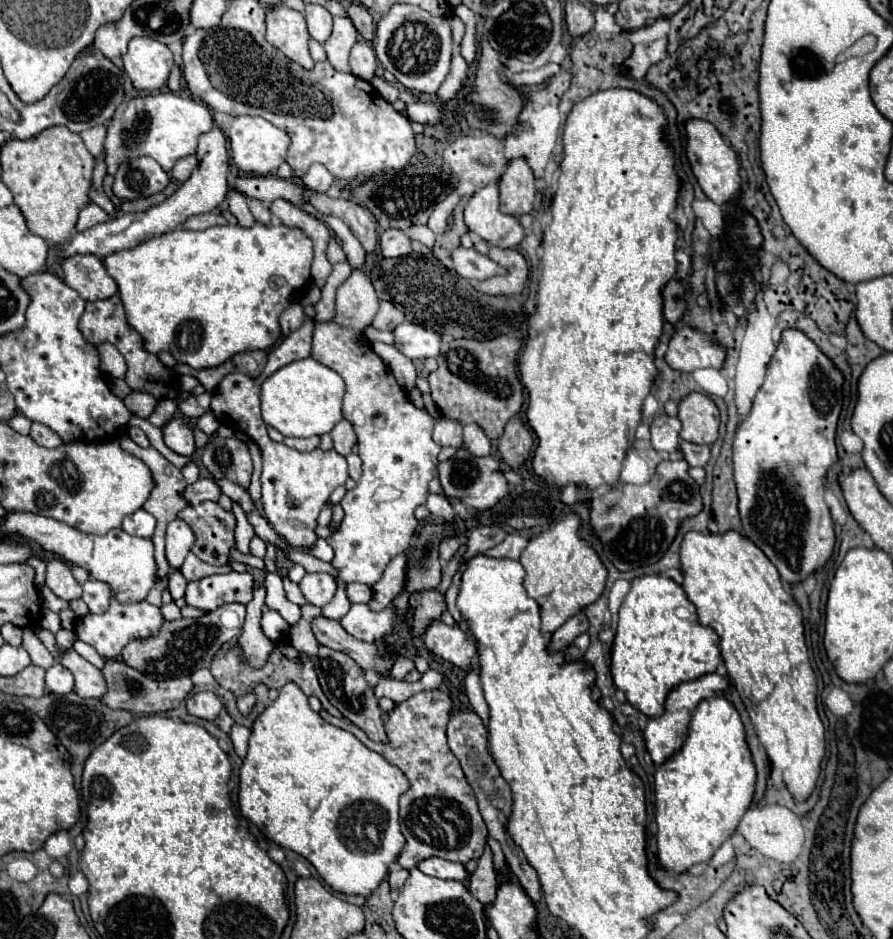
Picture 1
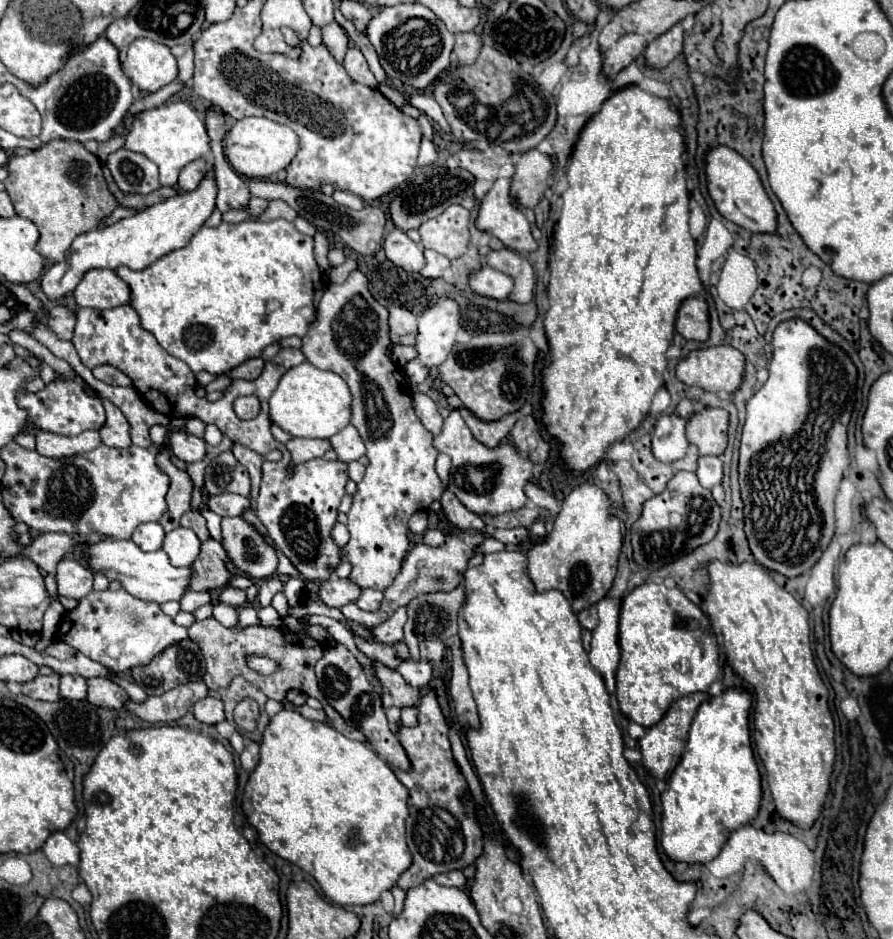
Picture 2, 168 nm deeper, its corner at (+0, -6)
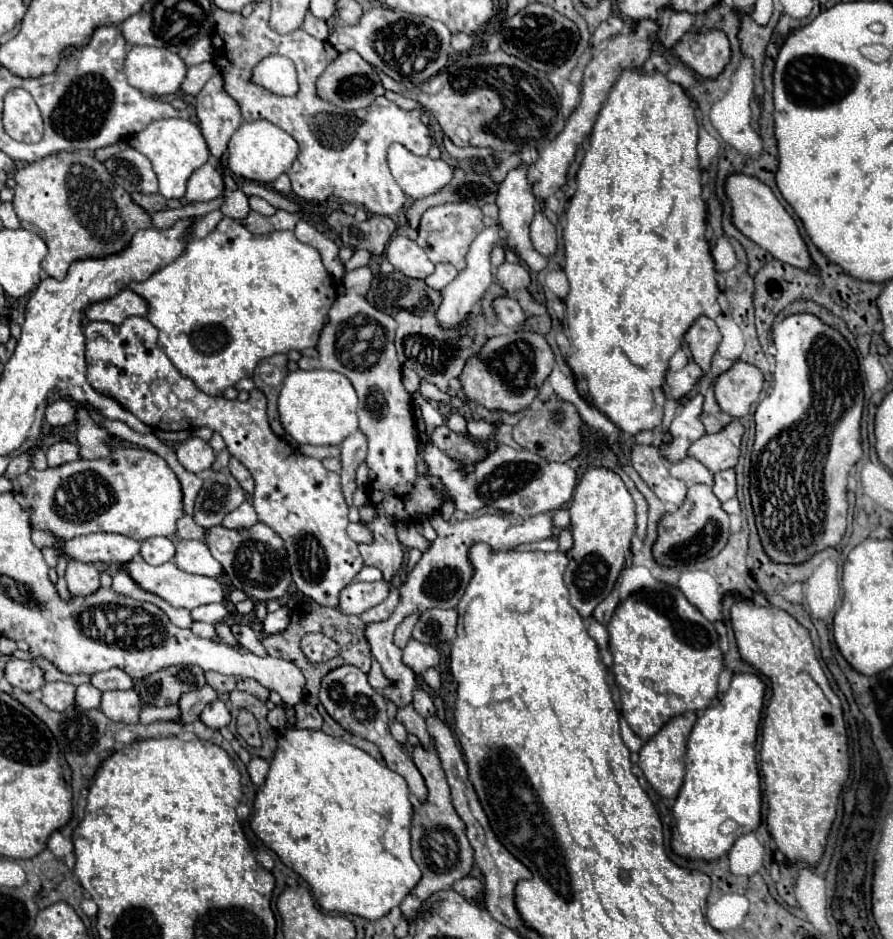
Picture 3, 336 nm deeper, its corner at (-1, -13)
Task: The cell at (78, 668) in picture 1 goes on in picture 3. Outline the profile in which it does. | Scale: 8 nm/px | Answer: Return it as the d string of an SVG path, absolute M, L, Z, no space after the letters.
M129 689L129 691L105 691L101 695L101 705L99 709L115 723L137 723L139 721L139 709L141 701L139 695Z

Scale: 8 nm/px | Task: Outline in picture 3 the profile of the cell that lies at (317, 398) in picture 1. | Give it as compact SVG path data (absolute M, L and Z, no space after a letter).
M299 369L289 373L283 381L277 409L283 429L301 445L339 445L349 433L357 431L357 393L345 375L335 371Z

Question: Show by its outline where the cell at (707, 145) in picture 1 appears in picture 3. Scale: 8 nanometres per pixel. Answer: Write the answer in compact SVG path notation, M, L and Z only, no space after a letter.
M731 173L727 175L725 181L725 195L731 201L731 219L733 225L751 241L755 241L759 247L763 247L765 251L769 251L775 259L813 271L813 263L811 257L807 253L805 241L801 239L795 221L791 219L791 215L785 211L785 207L779 203L779 199L773 195L773 191L759 181L757 177L749 177L743 173Z

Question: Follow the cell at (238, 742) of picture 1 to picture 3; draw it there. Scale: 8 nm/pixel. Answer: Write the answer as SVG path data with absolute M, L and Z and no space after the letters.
M251 757L251 761L247 763L247 771L251 775L251 781L259 787L265 781L265 775L269 771L269 763L263 757Z

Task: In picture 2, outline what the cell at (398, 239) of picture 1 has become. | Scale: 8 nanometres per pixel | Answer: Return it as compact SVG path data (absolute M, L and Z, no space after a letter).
M394 228L386 234L384 252L390 262L398 264L400 268L404 268L408 272L420 272L426 264L424 254L422 254L422 246L412 242L406 236L406 232L400 228Z

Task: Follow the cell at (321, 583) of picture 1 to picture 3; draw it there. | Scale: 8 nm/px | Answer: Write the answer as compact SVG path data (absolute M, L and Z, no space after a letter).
M385 581L377 583L349 583L339 593L339 609L345 615L361 615L363 611L379 605L389 595L389 585Z

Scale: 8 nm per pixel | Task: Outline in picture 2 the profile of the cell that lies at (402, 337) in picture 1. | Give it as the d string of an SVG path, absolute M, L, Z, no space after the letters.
M440 298L436 304L432 304L430 308L426 308L420 314L420 318L418 318L418 340L416 340L418 358L404 366L404 374L406 374L408 384L424 382L428 368L438 366L446 360L452 346L456 344L458 328L460 328L460 308L458 308L458 302L452 298Z

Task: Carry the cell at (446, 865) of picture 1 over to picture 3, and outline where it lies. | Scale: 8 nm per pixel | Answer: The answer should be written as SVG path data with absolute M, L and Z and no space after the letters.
M463 877L461 881L457 881L457 883L453 885L453 891L461 893L465 899L475 897L481 889L483 889L483 883L481 883L479 879L473 879L473 877Z

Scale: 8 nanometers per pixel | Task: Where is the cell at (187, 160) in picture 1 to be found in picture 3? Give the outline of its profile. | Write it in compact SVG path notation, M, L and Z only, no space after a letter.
M205 163L187 181L187 193L185 199L195 201L211 201L223 193L223 181L221 173L213 167L213 163Z

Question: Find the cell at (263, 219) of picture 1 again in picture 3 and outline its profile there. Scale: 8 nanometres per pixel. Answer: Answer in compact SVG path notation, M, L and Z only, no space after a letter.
M249 197L249 205L251 205L251 209L253 211L257 211L257 213L261 213L261 215L273 215L277 209L273 207L273 205L269 205L265 199L261 199L261 197Z

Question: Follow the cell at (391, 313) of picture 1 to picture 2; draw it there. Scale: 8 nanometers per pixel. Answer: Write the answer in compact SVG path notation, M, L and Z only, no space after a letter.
M392 306L390 308L390 340L394 344L404 344L404 346L414 346L416 344L416 314L402 306Z

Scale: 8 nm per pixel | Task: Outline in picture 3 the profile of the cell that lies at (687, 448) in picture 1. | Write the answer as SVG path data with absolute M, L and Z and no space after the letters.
M727 469L727 471L717 471L713 475L713 495L719 501L727 501L731 497L735 497L735 469Z

